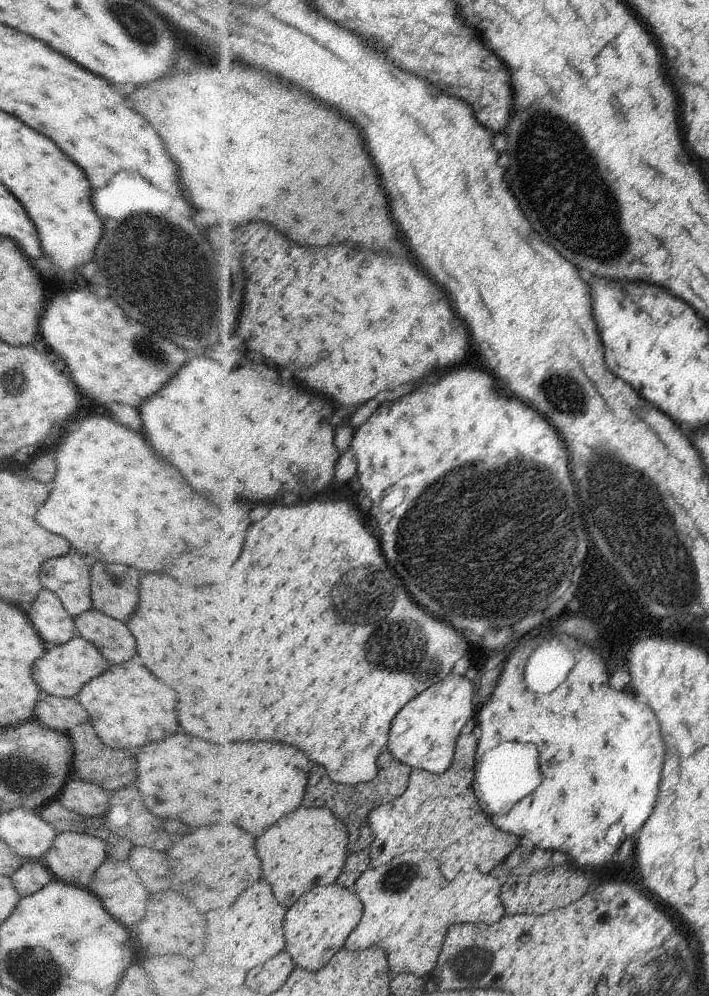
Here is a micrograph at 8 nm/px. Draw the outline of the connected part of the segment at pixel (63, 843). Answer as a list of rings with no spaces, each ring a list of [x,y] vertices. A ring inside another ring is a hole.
[[[64,831],[57,833],[50,850],[42,858],[42,863],[53,874],[53,878],[65,883],[88,889],[94,873],[107,858],[107,844],[100,838],[86,833]]]

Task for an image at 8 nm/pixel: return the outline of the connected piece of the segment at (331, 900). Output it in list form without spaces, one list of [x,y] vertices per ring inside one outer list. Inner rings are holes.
[[[336,883],[311,890],[288,911],[286,924],[287,951],[294,957],[298,967],[311,971],[322,970],[325,966],[328,966],[329,962],[332,962],[336,954],[347,946],[351,934],[355,932],[363,921],[364,913],[365,904],[356,889],[349,889]]]

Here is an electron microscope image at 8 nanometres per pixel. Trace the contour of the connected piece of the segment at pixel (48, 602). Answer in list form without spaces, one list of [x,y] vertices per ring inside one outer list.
[[[43,588],[40,596],[25,609],[44,641],[62,645],[79,636],[75,619],[68,614],[60,598],[51,590]]]

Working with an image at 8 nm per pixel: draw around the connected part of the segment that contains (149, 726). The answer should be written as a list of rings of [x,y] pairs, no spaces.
[[[123,662],[112,665],[100,676],[93,678],[84,688],[75,696],[75,699],[88,711],[89,721],[94,726],[100,740],[113,749],[140,748],[148,742],[164,740],[172,736],[178,730],[178,718],[176,718],[176,692],[168,688],[164,682],[154,678],[144,666],[138,666],[134,662]]]

